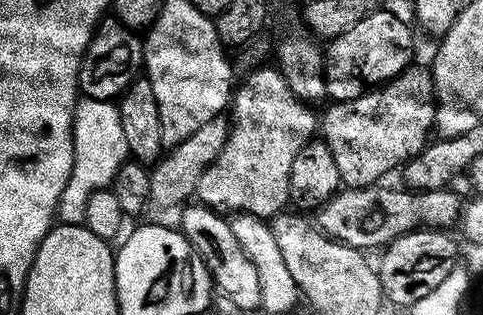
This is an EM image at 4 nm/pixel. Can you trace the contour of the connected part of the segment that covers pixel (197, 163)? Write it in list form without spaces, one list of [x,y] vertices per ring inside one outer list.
[[[225,115],[211,119],[211,123],[203,123],[199,131],[187,135],[183,143],[172,146],[161,160],[152,166],[149,175],[149,205],[152,208],[176,210],[196,194],[203,171],[207,171],[215,155],[219,155],[219,151],[223,151],[227,143],[230,124],[230,118]]]

